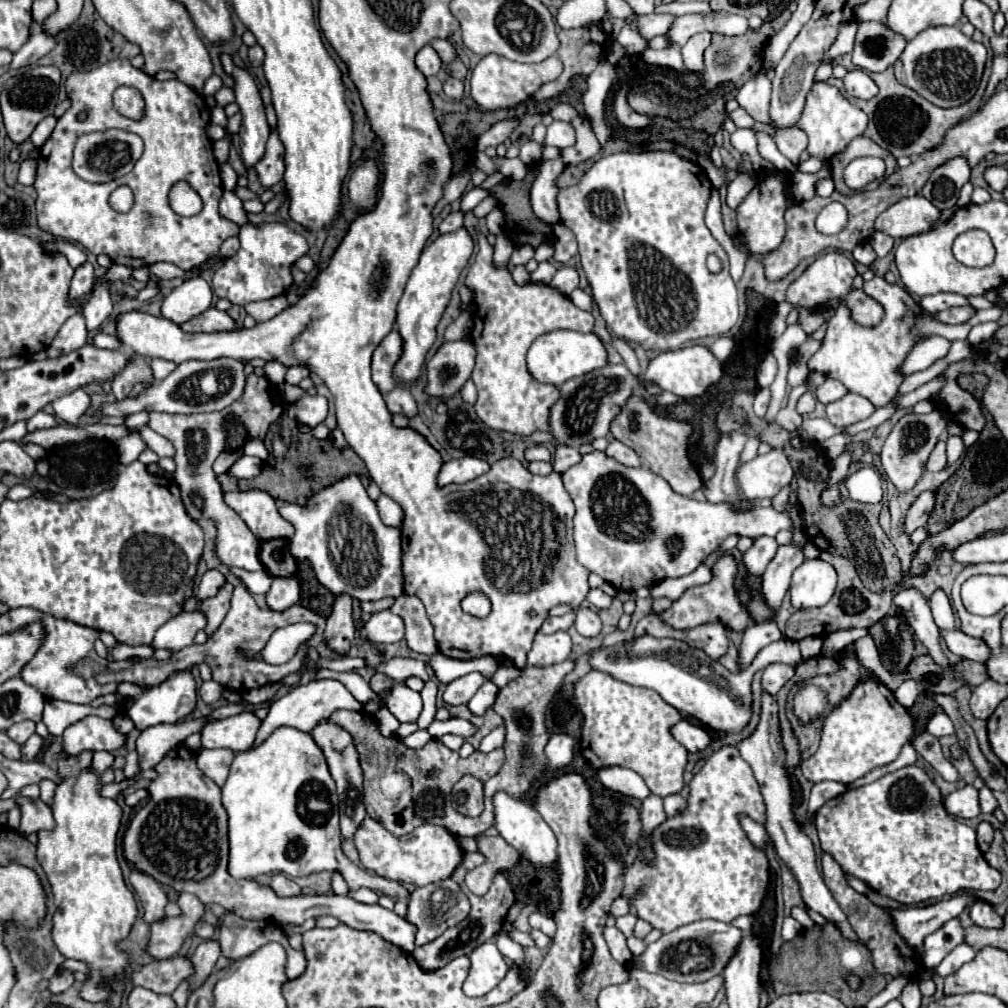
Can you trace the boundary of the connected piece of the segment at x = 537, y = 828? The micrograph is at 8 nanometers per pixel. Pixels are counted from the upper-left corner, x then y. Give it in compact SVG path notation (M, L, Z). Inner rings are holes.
M497 791L491 799L493 803L493 809L495 809L495 829L497 833L509 843L513 845L519 855L523 855L525 859L529 859L533 865L537 867L549 867L553 865L559 855L557 855L557 839L551 831L551 827L541 819L541 815L525 801L521 799L515 799L513 795L505 793L505 791Z

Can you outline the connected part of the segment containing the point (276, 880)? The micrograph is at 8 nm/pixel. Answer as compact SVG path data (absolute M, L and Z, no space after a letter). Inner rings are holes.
M275 875L273 877L273 883L271 883L271 889L277 895L281 895L281 897L297 897L297 895L301 895L301 887L297 883L293 883L285 875Z

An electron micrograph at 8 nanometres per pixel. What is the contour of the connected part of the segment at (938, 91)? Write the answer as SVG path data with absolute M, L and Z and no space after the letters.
M953 25L921 31L915 39L907 43L901 59L893 67L897 81L917 91L923 99L931 101L937 107L957 107L967 103L975 95L985 69L985 61L985 45L963 35L961 29Z

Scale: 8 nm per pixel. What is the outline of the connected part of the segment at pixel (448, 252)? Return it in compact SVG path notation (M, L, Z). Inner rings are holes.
M461 227L455 233L439 235L431 245L427 245L419 257L419 263L411 271L409 281L403 291L403 297L399 299L397 319L395 319L397 331L403 339L403 351L401 351L401 359L393 365L393 377L401 385L411 387L421 377L425 355L437 337L437 331L435 331L437 323L441 321L441 315L449 305L451 291L453 291L463 267L469 263L471 253L473 253L471 235L467 229Z

